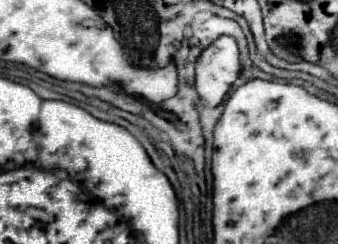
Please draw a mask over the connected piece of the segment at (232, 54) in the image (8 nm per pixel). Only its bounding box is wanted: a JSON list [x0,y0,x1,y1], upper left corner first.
[195,36,239,108]

